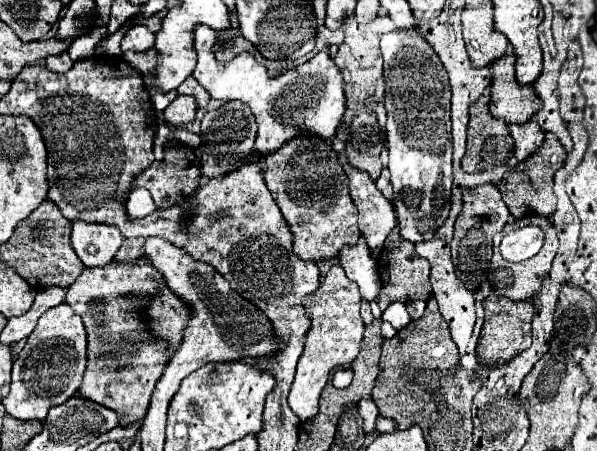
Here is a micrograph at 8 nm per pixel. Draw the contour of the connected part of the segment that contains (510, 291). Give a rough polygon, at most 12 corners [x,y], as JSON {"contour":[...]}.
{"contour":[[533,216],[545,244],[533,258],[511,264],[493,252],[489,284],[511,300],[529,300],[551,270],[557,230]]}

